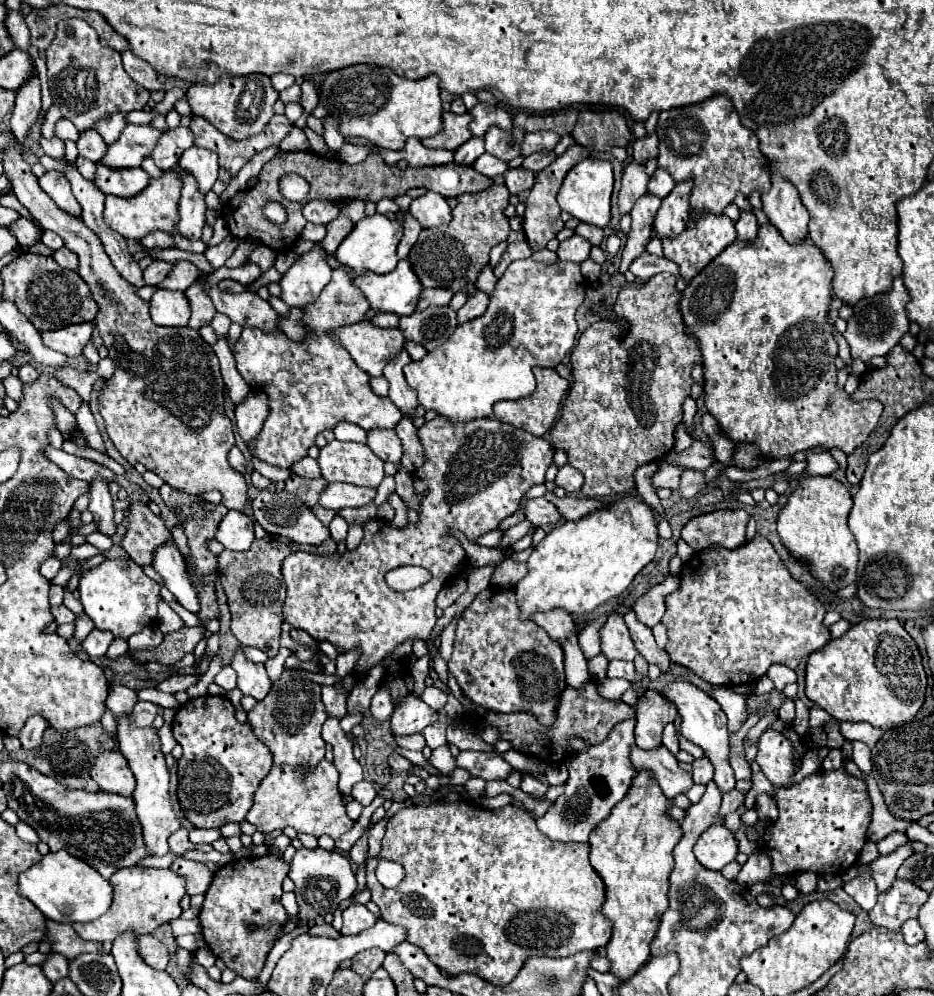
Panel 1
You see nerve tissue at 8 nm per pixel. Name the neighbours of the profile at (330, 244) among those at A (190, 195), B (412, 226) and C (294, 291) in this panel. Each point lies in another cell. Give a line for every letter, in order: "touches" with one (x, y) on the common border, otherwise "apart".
A: apart
B: apart
C: touches (323, 248)

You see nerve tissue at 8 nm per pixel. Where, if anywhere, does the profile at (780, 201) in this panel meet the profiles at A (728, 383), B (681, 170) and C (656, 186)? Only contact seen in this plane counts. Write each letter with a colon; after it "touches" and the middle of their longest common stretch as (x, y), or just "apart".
A: touches (784, 237)
B: touches (769, 175)
C: apart

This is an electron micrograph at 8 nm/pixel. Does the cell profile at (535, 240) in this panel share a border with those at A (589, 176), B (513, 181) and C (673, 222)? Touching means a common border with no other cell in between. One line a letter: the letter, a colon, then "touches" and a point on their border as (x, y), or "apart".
A: touches (563, 180)
B: touches (533, 182)
C: apart

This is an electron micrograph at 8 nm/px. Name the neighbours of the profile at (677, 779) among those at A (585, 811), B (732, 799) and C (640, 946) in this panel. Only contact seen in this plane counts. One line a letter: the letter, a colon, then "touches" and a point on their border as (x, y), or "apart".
A: touches (630, 758)
B: apart
C: touches (656, 781)

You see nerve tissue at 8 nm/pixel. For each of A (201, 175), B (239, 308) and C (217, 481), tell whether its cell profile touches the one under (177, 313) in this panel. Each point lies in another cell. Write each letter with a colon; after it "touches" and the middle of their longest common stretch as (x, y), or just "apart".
A: apart
B: apart
C: touches (161, 325)

